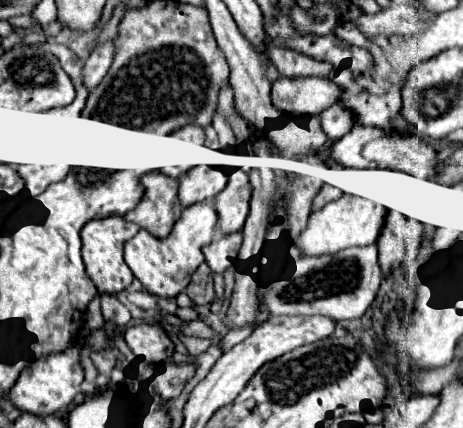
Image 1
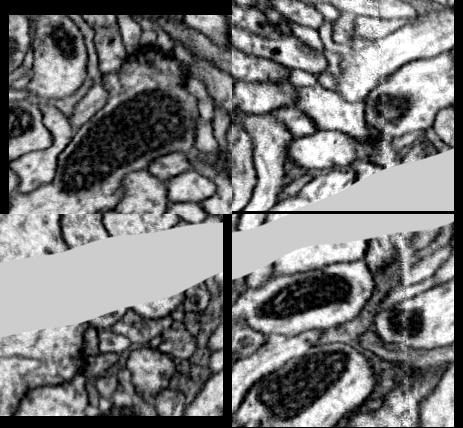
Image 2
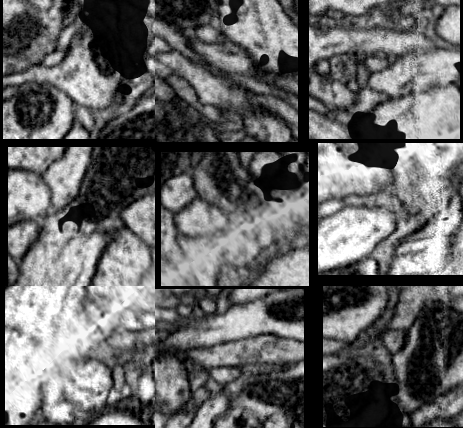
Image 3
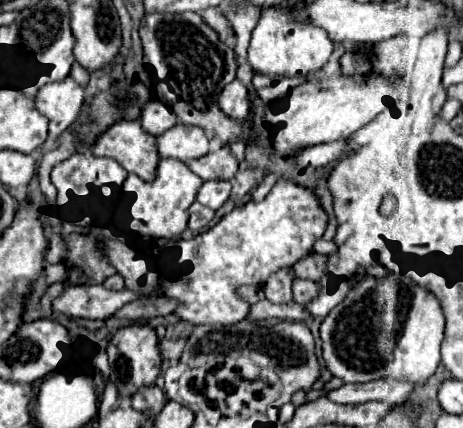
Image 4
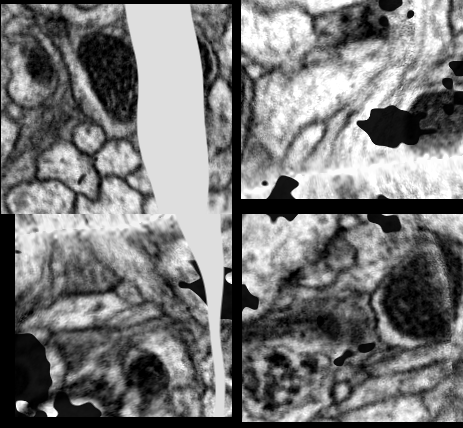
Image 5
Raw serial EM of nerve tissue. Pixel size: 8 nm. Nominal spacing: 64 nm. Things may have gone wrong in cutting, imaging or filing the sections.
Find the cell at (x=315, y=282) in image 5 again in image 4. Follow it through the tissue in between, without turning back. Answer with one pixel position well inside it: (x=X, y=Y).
(x=278, y=290)

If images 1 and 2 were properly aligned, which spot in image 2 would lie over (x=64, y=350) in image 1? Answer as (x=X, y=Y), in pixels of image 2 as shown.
(x=62, y=378)

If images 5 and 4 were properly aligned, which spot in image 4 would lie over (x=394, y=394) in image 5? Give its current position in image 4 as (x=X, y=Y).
(x=329, y=426)

